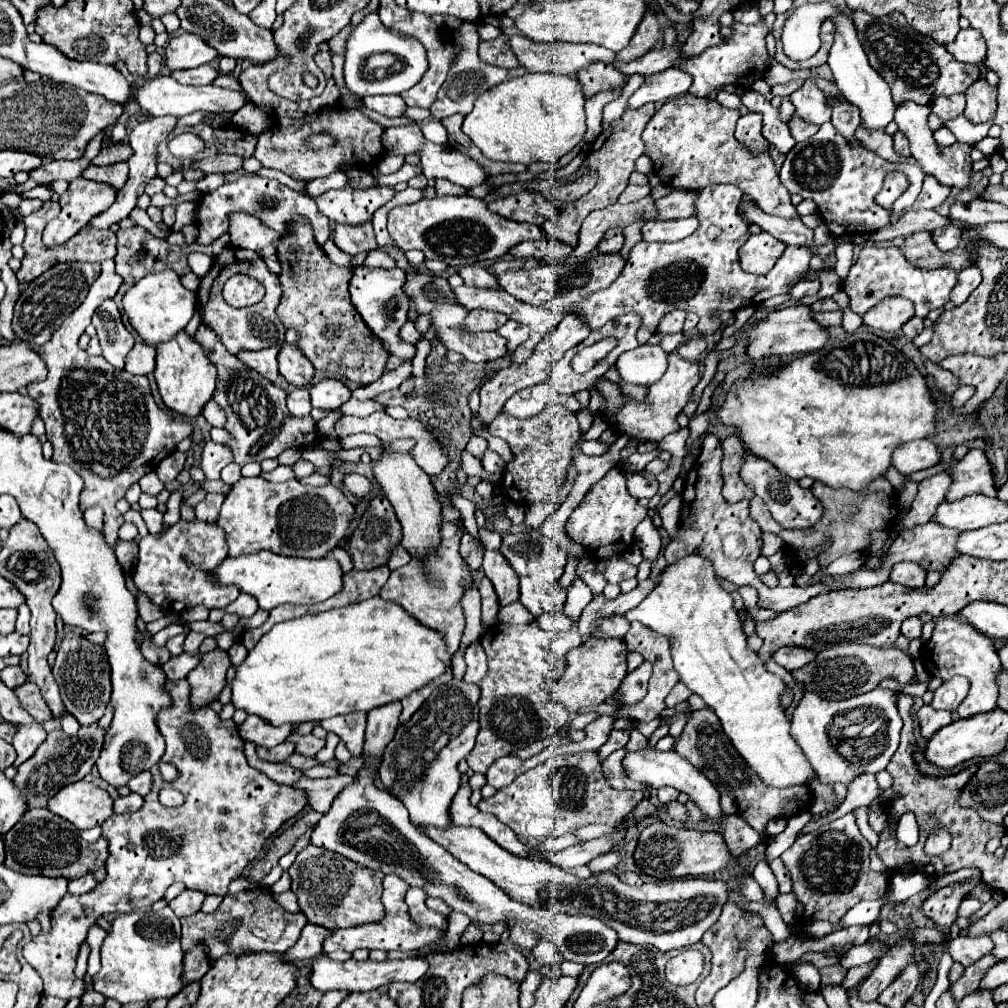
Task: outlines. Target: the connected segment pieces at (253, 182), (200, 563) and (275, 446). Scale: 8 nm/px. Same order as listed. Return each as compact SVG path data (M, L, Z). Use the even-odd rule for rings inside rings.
M243 177L235 183L221 185L215 191L205 193L199 199L199 203L197 203L197 229L199 229L197 241L203 245L209 245L215 239L219 239L221 235L225 235L229 231L229 215L231 213L253 213L253 217L259 217L259 221L263 221L263 225L269 225L279 235L283 235L287 231L287 223L291 219L303 215L311 223L315 241L319 245L323 245L329 239L329 219L323 217L323 213L319 213L315 201L311 197L305 197L297 191L291 191L289 187L285 187L273 179Z
M141 509L141 515L149 533L153 533L139 541L139 559L133 569L133 579L141 593L147 593L147 597L161 609L175 613L183 613L195 605L205 605L207 609L225 609L237 599L239 591L233 585L215 585L215 581L211 581L211 569L215 569L215 565L227 557L225 533L221 527L215 523L203 523L199 519L195 523L181 519L167 529L161 511Z
M201 323L195 333L195 339L203 345L209 361L217 367L215 401L227 415L225 429L229 431L231 441L227 441L225 445L231 449L235 463L261 463L263 459L275 459L285 449L307 449L317 441L317 423L311 417L291 417L285 407L287 393L275 383L255 373L253 369L249 369L247 365L243 365L243 361L239 361L233 353L223 349L223 343L219 341L213 329L207 329L207 325Z

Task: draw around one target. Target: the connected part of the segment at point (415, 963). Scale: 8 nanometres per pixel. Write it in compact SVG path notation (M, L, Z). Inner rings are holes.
M321 955L317 959L313 959L313 971L311 971L311 985L319 991L333 991L333 989L347 989L347 991L371 991L377 989L381 985L389 985L393 981L417 981L419 977L425 975L427 971L427 963L419 957L419 959L405 959L405 961L381 961L375 963L371 959L367 961L357 961L357 959L349 959L349 961L331 961L327 955Z

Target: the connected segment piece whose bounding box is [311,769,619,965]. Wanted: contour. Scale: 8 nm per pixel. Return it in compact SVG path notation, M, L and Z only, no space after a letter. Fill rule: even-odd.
M367 769L359 771L357 781L345 787L331 809L319 819L311 835L311 843L329 851L337 851L339 855L363 867L381 869L383 873L399 873L399 877L405 879L411 887L421 887L427 891L429 897L443 899L453 911L469 915L471 921L477 925L495 925L499 921L509 921L507 929L511 933L511 943L515 943L519 949L533 949L539 937L545 935L567 961L589 965L601 963L619 943L615 929L603 925L603 921L595 917L565 915L543 907L535 909L507 897L507 893L495 887L489 879L459 863L447 849L435 845L435 841L423 835L415 825L411 825L409 813L403 803L393 795L379 791L373 785L371 771ZM361 815L367 815L365 829L353 827L353 821Z

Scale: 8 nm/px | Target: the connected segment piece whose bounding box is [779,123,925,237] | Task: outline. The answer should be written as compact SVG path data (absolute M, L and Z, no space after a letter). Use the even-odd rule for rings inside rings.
M823 123L819 131L805 143L797 143L789 153L779 171L781 183L787 187L789 193L797 193L805 199L813 199L821 211L821 217L827 223L827 229L833 237L853 235L853 233L873 233L889 223L889 211L875 203L875 195L883 187L883 177L889 171L901 171L909 177L909 189L897 199L891 211L905 211L909 209L917 195L921 193L923 185L923 171L919 165L907 163L889 163L881 159L877 153L867 151L861 145L851 145L843 135L835 131L831 123Z

